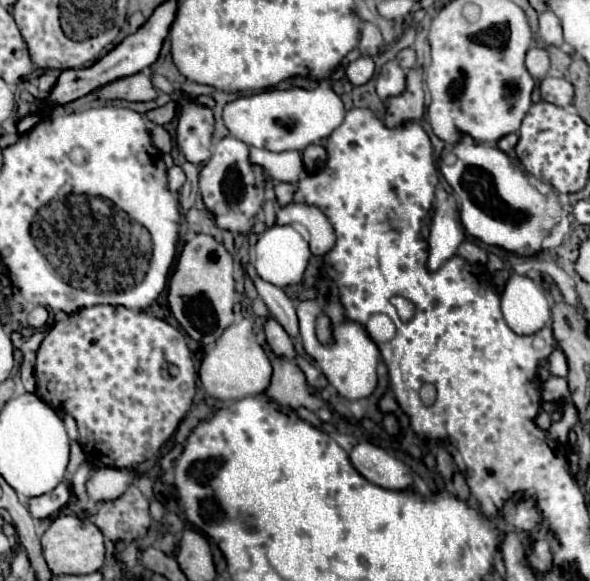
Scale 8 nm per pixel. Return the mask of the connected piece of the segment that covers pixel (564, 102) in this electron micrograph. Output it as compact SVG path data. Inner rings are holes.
M546 76L542 82L540 82L540 94L542 94L542 100L546 102L552 102L556 106L570 106L572 102L572 96L574 96L574 88L568 80L564 78L552 78L552 76Z

